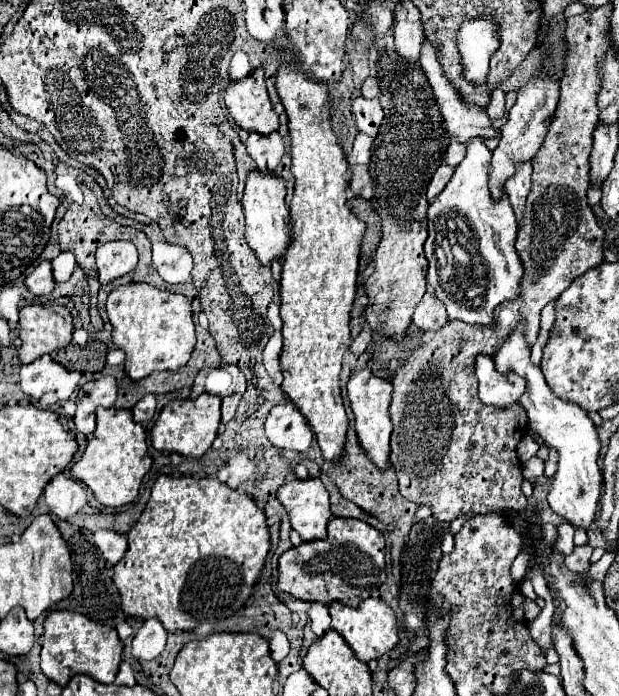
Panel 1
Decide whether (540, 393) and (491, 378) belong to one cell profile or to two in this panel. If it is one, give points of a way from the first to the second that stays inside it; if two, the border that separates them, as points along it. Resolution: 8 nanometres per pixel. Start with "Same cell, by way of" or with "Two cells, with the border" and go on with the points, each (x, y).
Two cells, with the border (493, 356), (494, 364), (501, 373), (513, 372), (525, 379), (525, 393), (523, 393), (518, 403)

